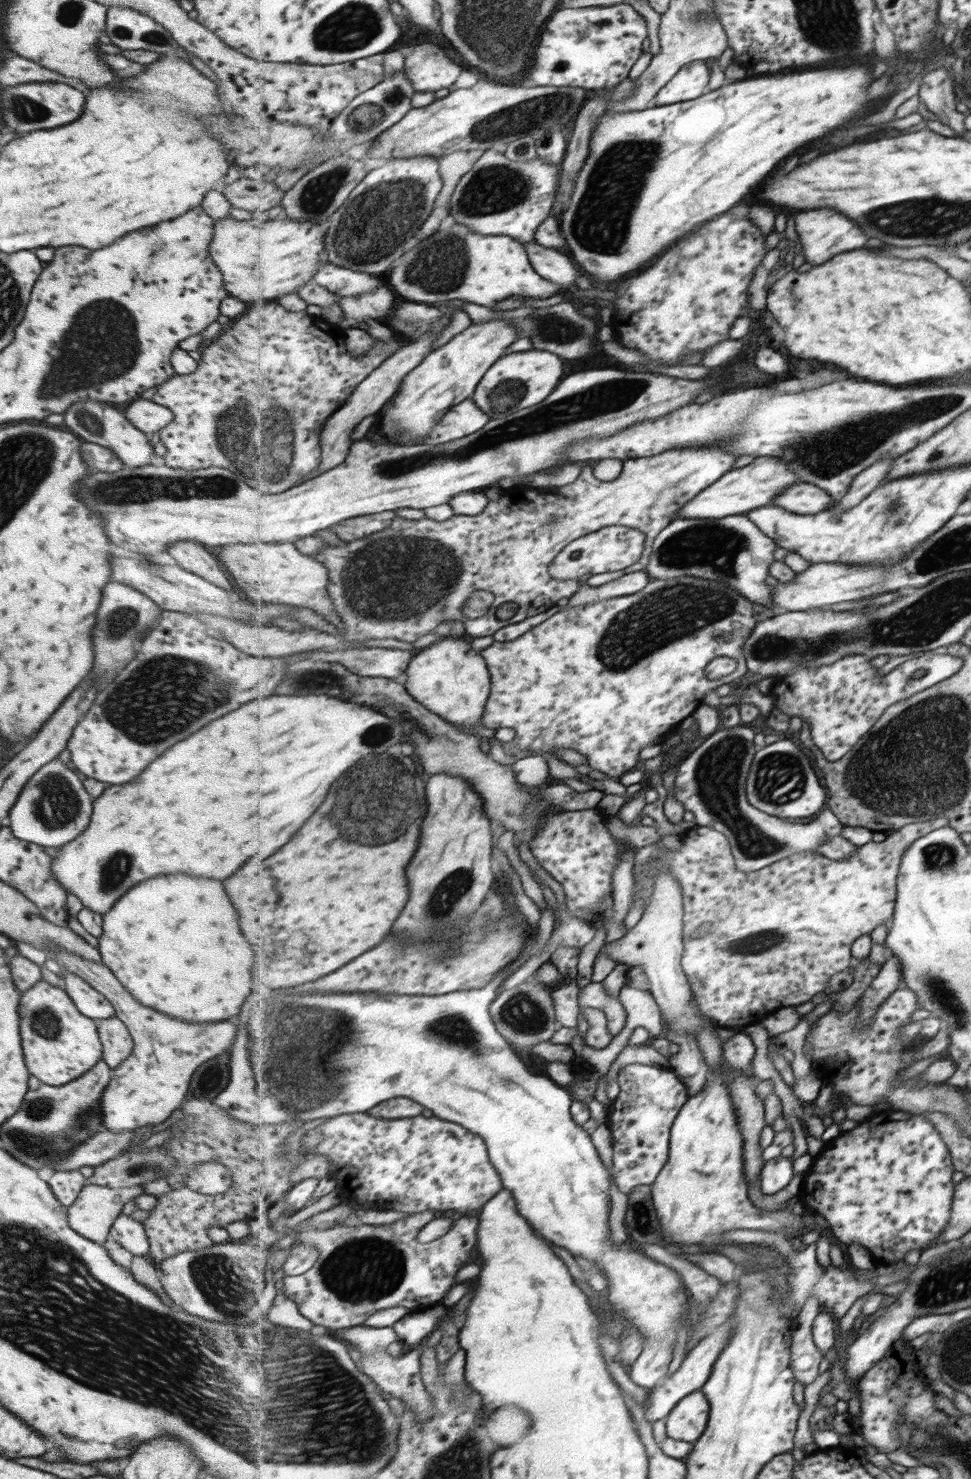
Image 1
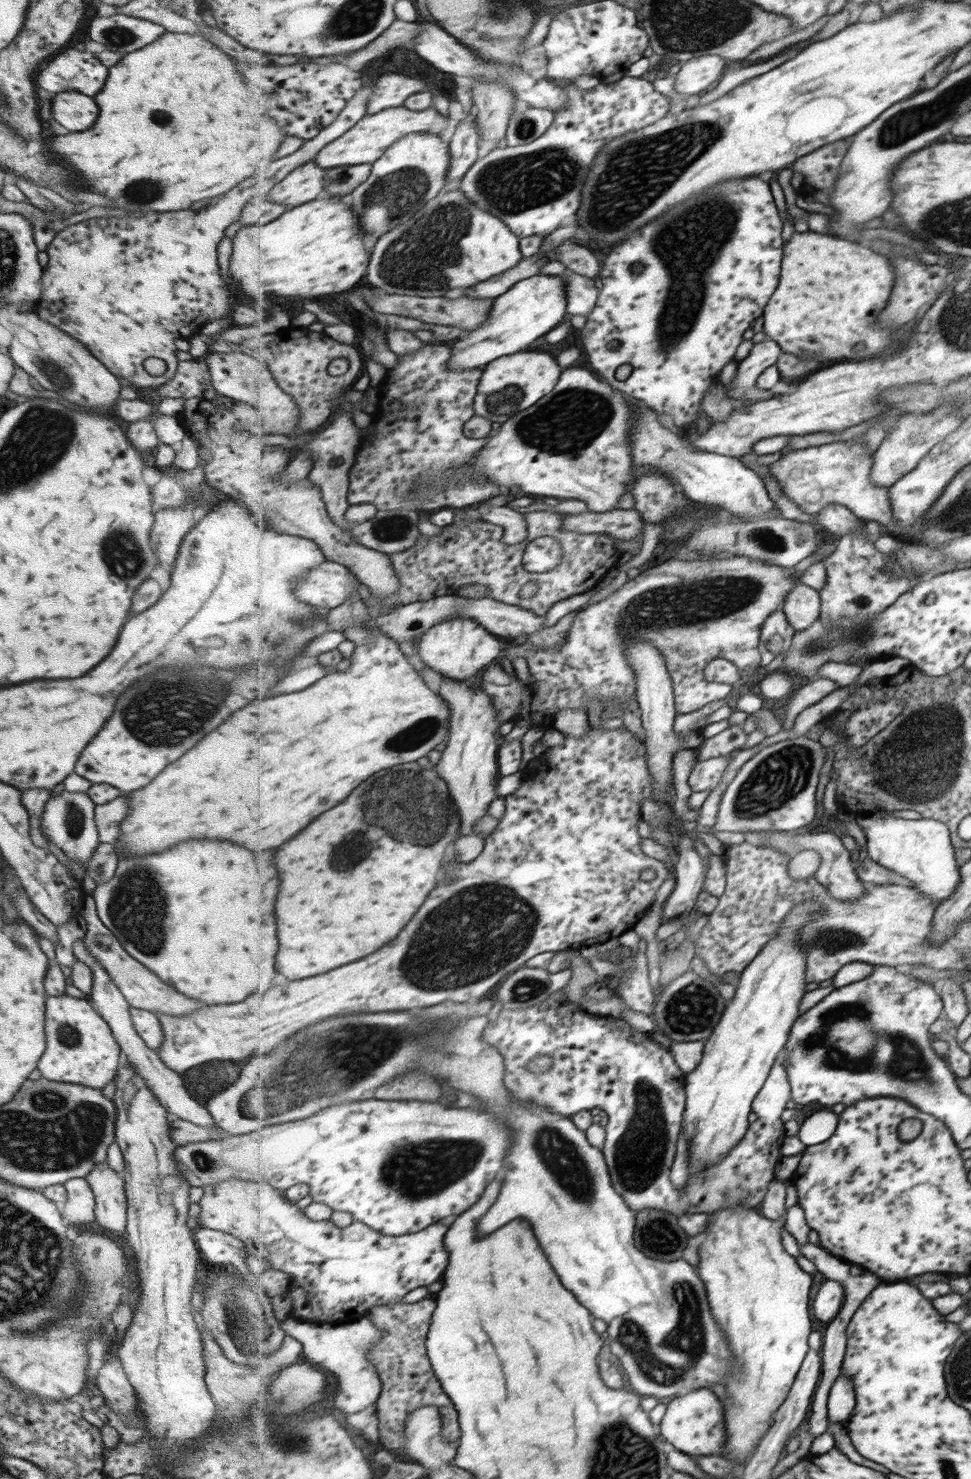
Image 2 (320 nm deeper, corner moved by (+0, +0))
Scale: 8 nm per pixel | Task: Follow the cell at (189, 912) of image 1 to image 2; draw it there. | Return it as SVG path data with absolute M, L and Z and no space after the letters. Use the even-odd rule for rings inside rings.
M185 840L183 844L175 844L159 854L147 854L147 856L119 855L113 876L107 882L96 884L92 890L95 914L105 925L109 932L122 944L123 950L129 953L131 958L138 960L145 968L155 973L163 982L170 984L176 991L183 993L205 1005L231 1004L241 1002L253 992L267 992L273 986L273 978L277 974L275 960L279 950L279 938L277 938L277 918L275 918L275 904L279 896L281 878L275 866L275 850L245 850L231 842L221 840Z

